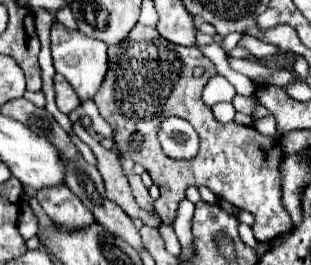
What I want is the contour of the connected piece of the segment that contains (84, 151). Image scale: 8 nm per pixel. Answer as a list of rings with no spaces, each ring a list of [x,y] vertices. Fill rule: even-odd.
[[[70,135],[72,142],[75,144],[75,146],[78,148],[79,152],[81,152],[81,155],[83,158],[89,163],[93,164],[93,166],[97,166],[97,160],[95,160],[95,154],[91,151],[88,145],[86,145],[84,142],[82,142],[77,136]]]

